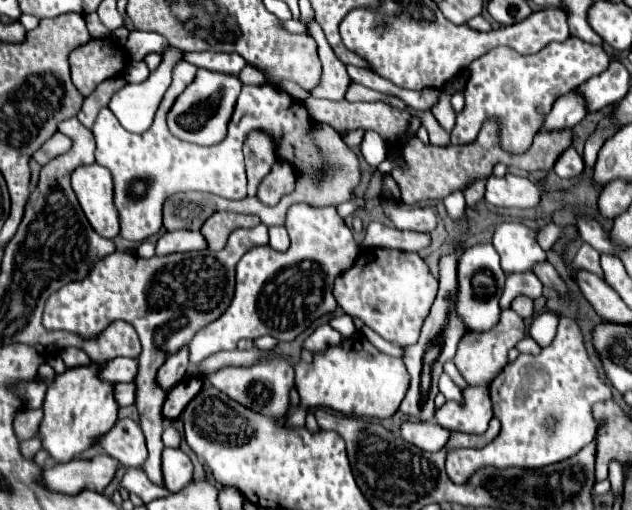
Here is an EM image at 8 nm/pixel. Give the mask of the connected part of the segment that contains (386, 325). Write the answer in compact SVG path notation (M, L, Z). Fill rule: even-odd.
M367 249L367 251L359 253L359 257L351 265L351 269L343 271L335 279L333 295L337 299L337 305L347 315L359 317L369 329L373 329L385 341L399 345L399 347L407 347L419 339L421 325L435 301L435 289L437 289L437 279L431 275L427 263L417 253L403 253L397 249Z

